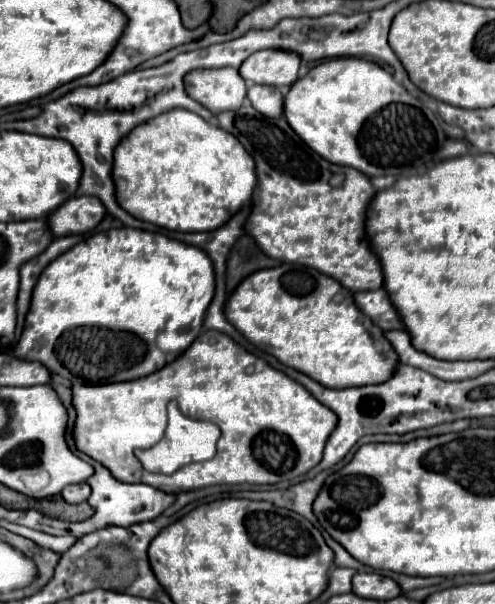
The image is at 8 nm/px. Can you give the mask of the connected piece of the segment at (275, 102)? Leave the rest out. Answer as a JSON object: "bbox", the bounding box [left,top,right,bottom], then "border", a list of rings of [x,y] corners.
{"bbox":[247,86,283,116],"border":[[[251,86],[247,90],[247,98],[251,100],[253,108],[265,116],[281,116],[283,114],[283,94],[275,86]]]}

